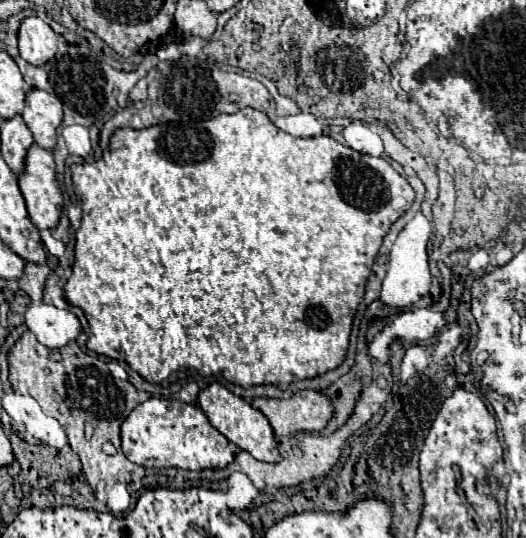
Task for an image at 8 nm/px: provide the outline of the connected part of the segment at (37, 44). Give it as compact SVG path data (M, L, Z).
M37 16L25 18L19 28L19 54L31 66L43 66L57 52L57 36L47 22Z

